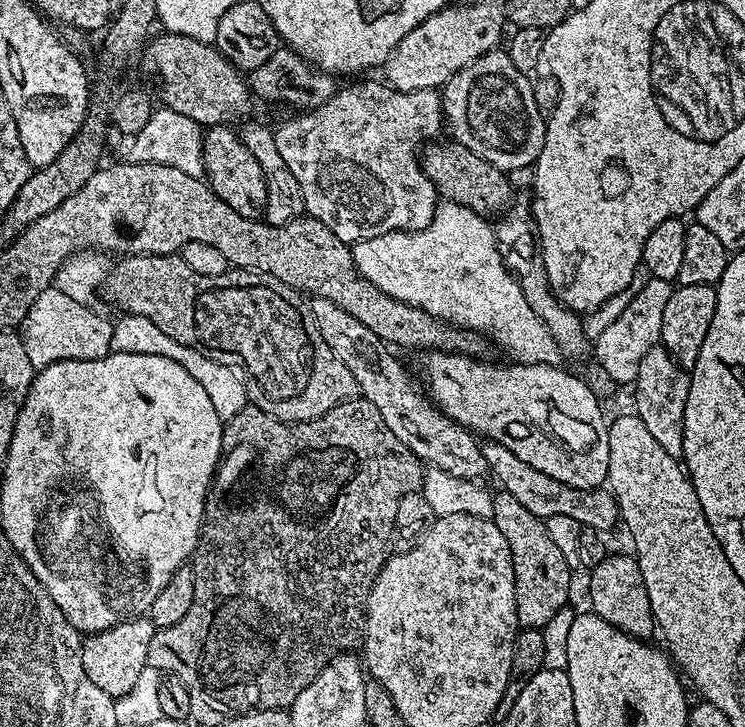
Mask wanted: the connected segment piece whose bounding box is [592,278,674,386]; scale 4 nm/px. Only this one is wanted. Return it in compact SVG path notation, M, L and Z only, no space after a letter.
M652 278L644 289L634 294L628 306L616 320L608 326L593 343L592 354L596 356L597 367L607 374L615 385L633 385L636 381L641 360L651 348L659 343L662 328L662 315L670 302L673 283L666 279Z

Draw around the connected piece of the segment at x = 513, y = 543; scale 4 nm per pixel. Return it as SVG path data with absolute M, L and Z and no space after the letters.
M503 490L497 491L492 497L492 514L490 519L498 530L502 530L502 538L510 545L510 554L514 562L514 586L516 587L516 609L521 629L539 628L543 630L550 618L558 610L569 603L568 595L572 592L573 569L562 558L558 546L546 534L543 520L539 520L514 494Z

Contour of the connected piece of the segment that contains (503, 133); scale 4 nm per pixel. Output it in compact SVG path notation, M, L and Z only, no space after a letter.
M497 50L482 54L470 66L466 66L454 78L450 78L442 89L442 103L447 127L452 127L451 136L455 143L466 146L478 158L486 158L490 166L498 166L498 170L511 174L519 168L532 168L538 154L542 154L544 145L544 130L546 127L545 113L540 113L538 94L532 88L532 83L514 66L507 51Z

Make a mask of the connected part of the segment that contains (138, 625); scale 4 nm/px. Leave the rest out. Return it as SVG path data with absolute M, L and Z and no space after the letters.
M147 615L135 616L113 628L101 632L93 632L80 645L82 670L86 670L86 678L98 686L98 690L106 690L114 698L127 694L138 680L144 667L148 666L150 638L154 638L155 626Z

